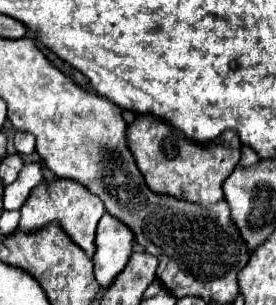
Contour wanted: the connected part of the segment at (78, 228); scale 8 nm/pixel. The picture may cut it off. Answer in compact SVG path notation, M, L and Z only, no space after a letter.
M59 178L55 182L43 182L37 188L33 188L31 196L27 198L27 202L21 208L19 228L23 228L23 232L29 234L29 232L37 232L39 228L45 228L51 222L59 222L59 226L67 232L67 236L79 248L83 248L89 258L93 258L93 254L95 254L95 230L97 230L97 224L99 224L103 214L105 214L105 206L97 196L93 196L87 188L83 188L75 180Z

